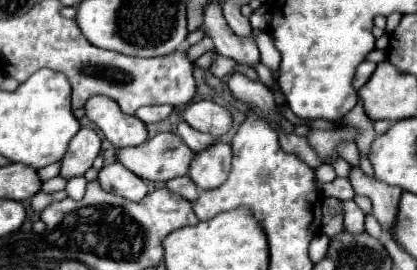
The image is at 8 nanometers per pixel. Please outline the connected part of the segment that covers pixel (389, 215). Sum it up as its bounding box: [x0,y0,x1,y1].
[349,167,401,231]

